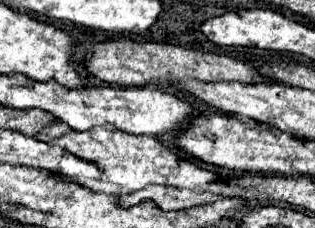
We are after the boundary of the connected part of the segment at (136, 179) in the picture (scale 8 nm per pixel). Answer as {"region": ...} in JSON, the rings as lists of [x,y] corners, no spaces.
{"region":[[[98,126],[86,132],[68,132],[48,144],[56,144],[66,148],[66,152],[92,162],[100,168],[102,176],[98,178],[98,190],[106,194],[126,194],[144,188],[146,184],[170,184],[178,188],[198,188],[204,192],[212,192],[216,188],[216,174],[194,166],[192,160],[178,160],[178,154],[164,148],[154,136],[136,136],[122,132],[114,126]]]}

